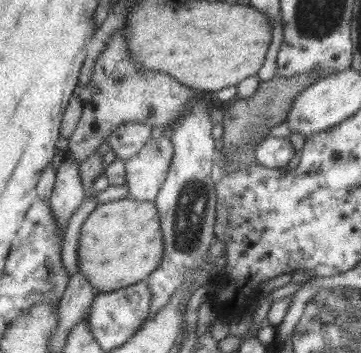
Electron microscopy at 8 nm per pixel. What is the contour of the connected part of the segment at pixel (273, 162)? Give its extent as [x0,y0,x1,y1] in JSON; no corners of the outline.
[254,135,294,169]

